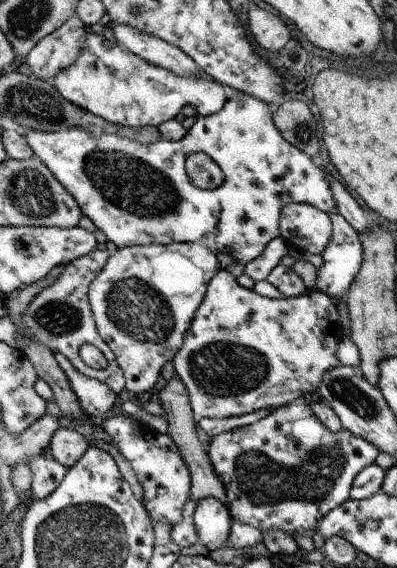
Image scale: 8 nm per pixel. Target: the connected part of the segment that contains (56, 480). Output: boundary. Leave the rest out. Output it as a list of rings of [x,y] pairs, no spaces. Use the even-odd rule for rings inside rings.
[[[42,454],[24,463],[28,465],[32,475],[28,500],[47,497],[61,483],[67,471],[57,460],[45,459]]]

